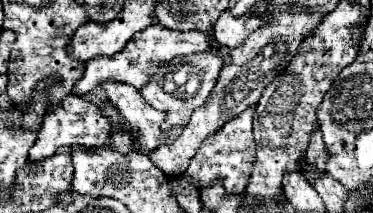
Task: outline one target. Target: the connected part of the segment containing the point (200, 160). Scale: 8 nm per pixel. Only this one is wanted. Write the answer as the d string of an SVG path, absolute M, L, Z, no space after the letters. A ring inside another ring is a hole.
M254 105L246 107L236 119L228 121L216 135L208 137L204 141L204 147L200 147L200 151L192 159L188 171L184 173L184 179L188 179L188 183L208 185L216 177L220 177L224 181L224 187L226 187L228 193L244 193L244 189L248 185L250 167L252 167L252 161L254 161L254 147L256 147L254 135L252 135L254 109L256 109Z

